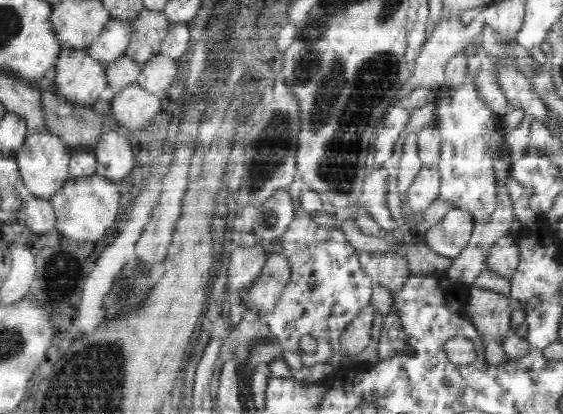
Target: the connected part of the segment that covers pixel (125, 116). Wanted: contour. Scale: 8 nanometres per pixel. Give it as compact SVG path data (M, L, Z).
M135 83L115 94L110 110L121 130L129 127L143 131L152 124L153 118L163 116L164 104L163 95L152 94Z

